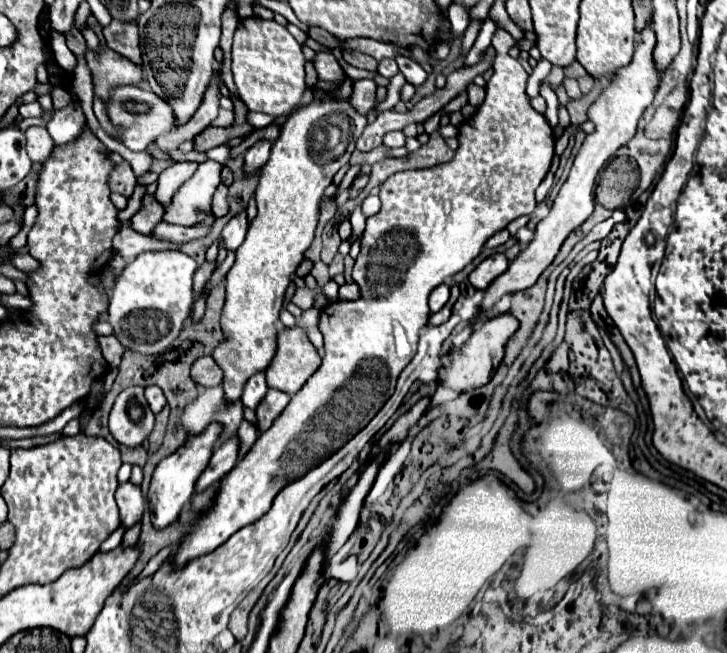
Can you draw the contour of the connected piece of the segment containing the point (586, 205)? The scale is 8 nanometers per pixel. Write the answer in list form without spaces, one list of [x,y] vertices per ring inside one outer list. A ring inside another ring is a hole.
[[[648,24],[644,28],[638,44],[636,44],[636,52],[634,52],[632,62],[628,66],[620,68],[618,74],[610,78],[610,86],[606,86],[604,92],[600,94],[600,98],[590,106],[590,112],[588,114],[590,114],[590,120],[596,124],[596,130],[586,136],[582,148],[578,150],[578,156],[574,160],[574,166],[570,170],[570,176],[564,182],[564,186],[560,188],[558,198],[554,200],[554,206],[550,208],[550,214],[538,224],[538,228],[534,232],[534,240],[528,244],[528,248],[524,252],[520,252],[516,256],[516,260],[510,262],[508,270],[502,276],[498,276],[494,280],[494,284],[490,284],[490,288],[486,288],[484,300],[478,306],[480,312],[486,312],[504,294],[526,290],[532,284],[536,284],[538,276],[556,258],[556,254],[558,254],[560,246],[564,244],[564,240],[568,238],[568,234],[572,230],[576,230],[592,214],[592,210],[594,210],[594,186],[596,186],[598,172],[610,162],[610,158],[624,144],[628,144],[634,138],[636,124],[638,124],[642,112],[654,100],[654,90],[656,90],[656,86],[658,86],[660,78],[662,78],[662,74],[654,68],[654,58],[652,58],[654,46],[656,46],[656,36],[654,36],[654,30]]]

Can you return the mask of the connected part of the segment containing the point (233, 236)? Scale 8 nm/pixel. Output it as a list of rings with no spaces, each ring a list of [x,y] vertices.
[[[240,212],[236,218],[232,218],[226,224],[218,244],[224,246],[230,252],[236,252],[240,248],[240,244],[244,242],[244,238],[246,238],[246,230],[248,230],[248,218],[246,218],[246,212]]]

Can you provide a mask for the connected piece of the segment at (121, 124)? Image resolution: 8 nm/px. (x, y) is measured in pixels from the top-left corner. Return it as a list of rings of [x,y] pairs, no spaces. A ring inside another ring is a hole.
[[[114,86],[110,90],[110,100],[106,102],[106,114],[112,122],[118,140],[130,150],[146,150],[146,146],[162,134],[168,134],[174,128],[174,114],[170,106],[154,96],[154,92],[146,92],[136,86]]]

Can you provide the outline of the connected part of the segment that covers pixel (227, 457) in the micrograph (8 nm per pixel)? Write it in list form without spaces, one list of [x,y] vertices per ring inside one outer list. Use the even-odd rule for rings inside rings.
[[[226,438],[218,446],[218,450],[214,450],[214,454],[210,458],[210,464],[206,466],[206,470],[198,478],[196,492],[206,490],[214,482],[218,482],[226,472],[230,472],[236,464],[236,456],[238,456],[238,438]]]

